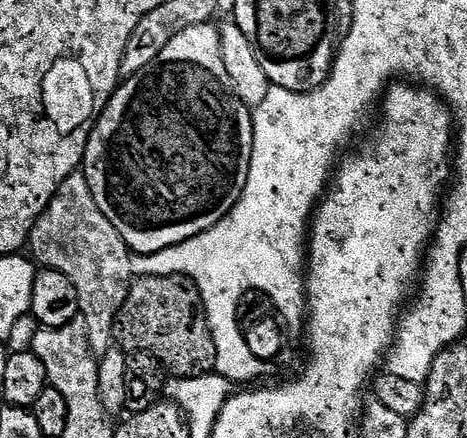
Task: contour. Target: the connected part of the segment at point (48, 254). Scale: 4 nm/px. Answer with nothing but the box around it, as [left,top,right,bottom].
[27,169,139,291]

